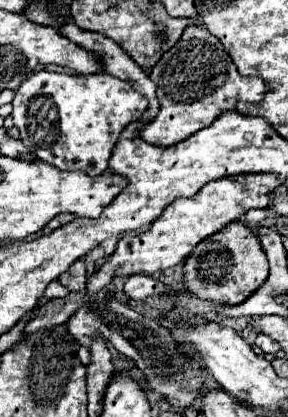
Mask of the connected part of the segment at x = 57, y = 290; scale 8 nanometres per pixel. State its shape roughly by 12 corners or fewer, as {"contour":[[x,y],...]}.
{"contour":[[54,280],[44,298],[64,298],[68,296],[68,290]]}

